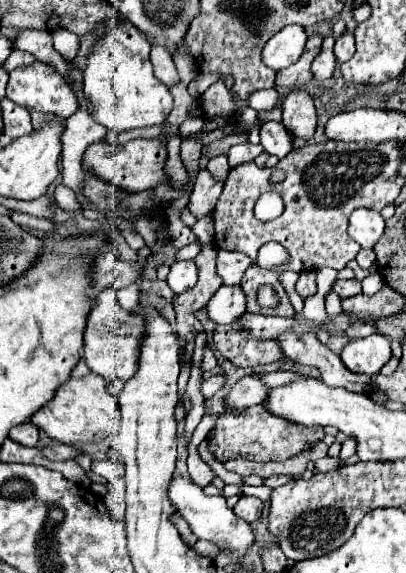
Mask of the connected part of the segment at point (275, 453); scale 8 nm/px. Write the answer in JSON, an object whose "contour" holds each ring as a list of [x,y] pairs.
{"contour":[[[264,403],[254,405],[254,407],[244,407],[244,409],[226,409],[214,427],[214,437],[208,439],[212,453],[220,459],[250,459],[250,461],[284,461],[300,449],[304,449],[308,443],[318,441],[324,437],[324,427],[314,425],[306,427],[300,423],[292,423],[284,417],[278,417],[266,409]]]}

